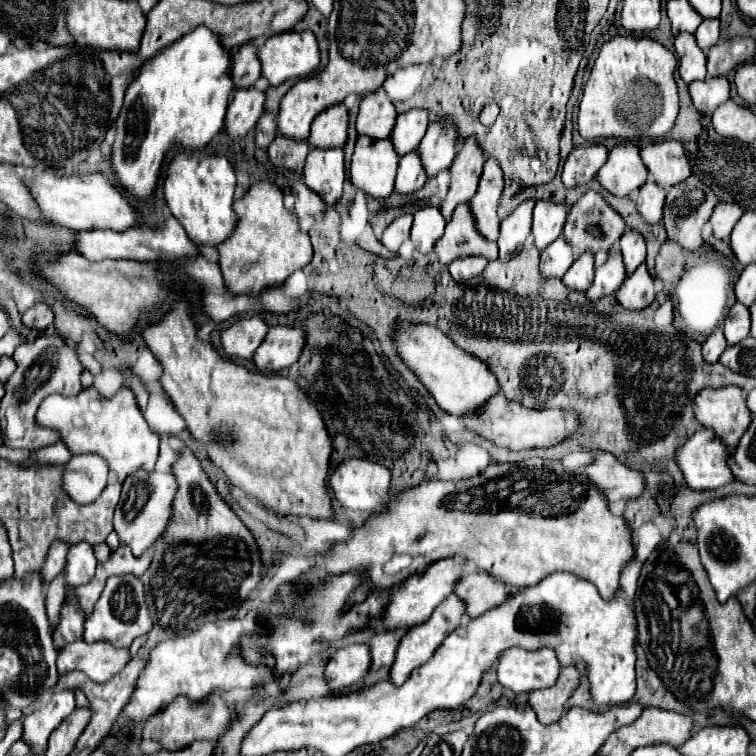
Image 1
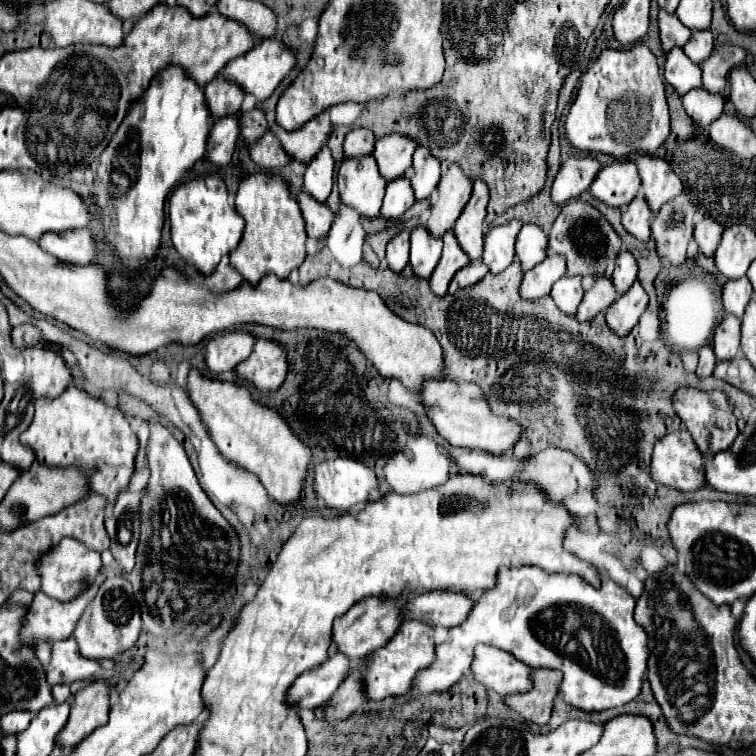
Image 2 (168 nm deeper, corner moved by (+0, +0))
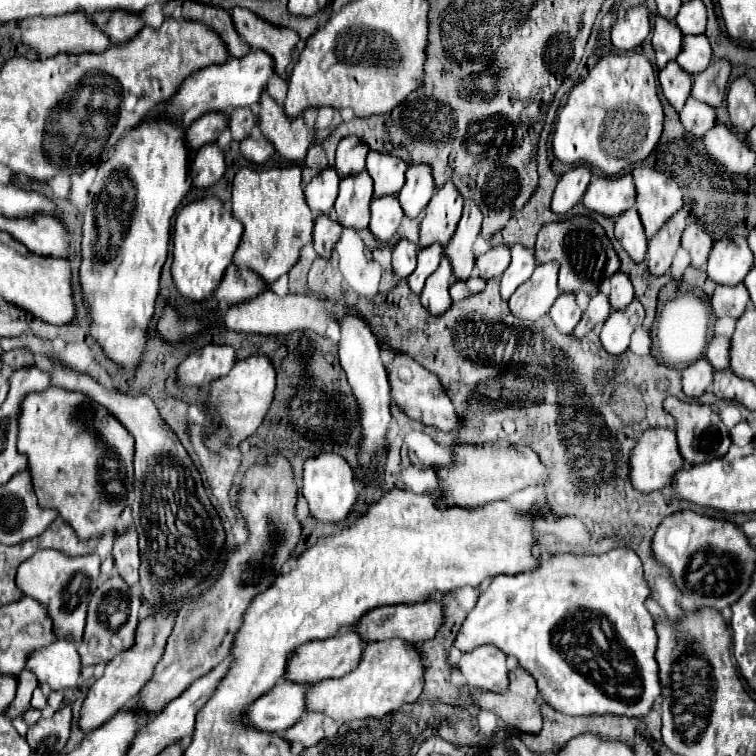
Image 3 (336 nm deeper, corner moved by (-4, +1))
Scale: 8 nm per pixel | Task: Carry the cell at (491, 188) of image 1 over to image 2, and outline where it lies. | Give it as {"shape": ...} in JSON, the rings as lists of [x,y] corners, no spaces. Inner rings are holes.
{"shape":[[[475,180],[471,200],[463,208],[459,220],[455,222],[455,228],[453,228],[453,234],[455,234],[455,238],[459,242],[459,246],[471,258],[471,262],[481,260],[481,252],[483,252],[483,220],[485,220],[485,214],[487,214],[485,212],[487,200],[489,200],[487,184],[483,184],[483,180]]]}

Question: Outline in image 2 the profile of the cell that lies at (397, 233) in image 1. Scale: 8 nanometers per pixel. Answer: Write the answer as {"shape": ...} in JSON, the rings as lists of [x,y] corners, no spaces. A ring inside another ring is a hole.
{"shape":[[[401,230],[389,244],[387,244],[387,266],[393,272],[403,272],[409,264],[409,232]]]}

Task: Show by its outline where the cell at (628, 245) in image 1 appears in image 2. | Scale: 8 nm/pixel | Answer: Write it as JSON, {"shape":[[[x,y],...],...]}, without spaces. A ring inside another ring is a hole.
{"shape":[[[623,250],[617,256],[615,270],[613,270],[611,278],[613,278],[613,286],[615,286],[617,294],[625,294],[631,288],[631,284],[635,282],[637,268],[635,268],[635,260],[631,260],[631,254],[627,250]]]}

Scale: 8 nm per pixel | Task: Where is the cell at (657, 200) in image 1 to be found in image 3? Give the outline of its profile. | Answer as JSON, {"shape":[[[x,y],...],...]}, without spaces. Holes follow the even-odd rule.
{"shape":[[[635,207],[615,219],[615,237],[623,243],[625,251],[631,255],[635,263],[641,263],[645,259],[647,235],[643,235],[643,223]]]}

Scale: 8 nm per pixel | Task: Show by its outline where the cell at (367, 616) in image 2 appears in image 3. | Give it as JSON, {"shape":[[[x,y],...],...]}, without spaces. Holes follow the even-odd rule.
{"shape":[[[355,629],[343,631],[329,639],[317,639],[309,641],[303,647],[297,647],[293,657],[287,663],[287,679],[297,683],[319,683],[329,677],[341,677],[355,669],[355,663],[359,663],[359,655],[363,655],[363,639],[359,639],[359,633]]]}

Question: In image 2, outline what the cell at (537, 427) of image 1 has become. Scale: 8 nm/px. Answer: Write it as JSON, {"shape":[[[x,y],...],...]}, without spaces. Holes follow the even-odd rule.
{"shape":[[[431,378],[421,386],[421,406],[427,412],[427,418],[437,428],[451,446],[485,450],[491,454],[503,454],[509,450],[521,436],[521,426],[515,420],[491,414],[483,392],[477,384],[453,382],[449,378]]]}

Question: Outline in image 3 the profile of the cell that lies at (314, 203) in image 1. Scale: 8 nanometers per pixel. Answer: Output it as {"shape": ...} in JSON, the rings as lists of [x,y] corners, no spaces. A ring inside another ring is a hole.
{"shape":[[[317,215],[315,217],[315,229],[313,229],[313,247],[321,257],[329,257],[331,249],[339,241],[341,225],[333,221],[329,215]]]}

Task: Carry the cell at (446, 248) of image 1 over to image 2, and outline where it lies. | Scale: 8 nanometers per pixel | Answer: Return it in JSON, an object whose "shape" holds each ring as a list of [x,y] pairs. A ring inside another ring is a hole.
{"shape":[[[447,232],[447,236],[443,236],[443,256],[431,276],[431,292],[439,298],[443,298],[447,294],[449,282],[455,276],[455,272],[459,272],[463,266],[467,266],[471,260],[467,260],[467,254],[461,252],[453,232]]]}

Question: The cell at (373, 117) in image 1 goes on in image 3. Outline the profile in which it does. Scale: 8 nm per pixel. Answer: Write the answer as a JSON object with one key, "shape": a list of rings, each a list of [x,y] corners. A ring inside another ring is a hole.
{"shape":[[[353,135],[341,139],[341,143],[337,147],[337,159],[335,159],[337,173],[339,175],[353,175],[353,173],[363,171],[367,151],[369,151],[369,147]]]}

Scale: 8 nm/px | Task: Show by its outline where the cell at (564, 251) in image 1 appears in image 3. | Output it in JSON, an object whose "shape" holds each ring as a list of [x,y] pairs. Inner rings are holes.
{"shape":[[[559,263],[539,265],[531,279],[509,297],[511,313],[529,321],[537,321],[541,315],[545,315],[559,295],[557,275]]]}

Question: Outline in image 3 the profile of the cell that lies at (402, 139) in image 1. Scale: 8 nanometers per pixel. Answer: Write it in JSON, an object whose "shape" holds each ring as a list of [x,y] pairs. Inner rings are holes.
{"shape":[[[369,151],[365,169],[373,177],[375,197],[383,197],[383,195],[399,193],[399,187],[403,187],[407,163],[403,163],[403,159],[399,159],[399,157],[387,155],[387,153]]]}

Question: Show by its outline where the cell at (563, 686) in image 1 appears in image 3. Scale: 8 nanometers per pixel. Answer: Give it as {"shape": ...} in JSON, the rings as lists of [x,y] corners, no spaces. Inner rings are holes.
{"shape":[[[521,667],[509,671],[511,687],[505,693],[485,691],[479,697],[479,707],[497,713],[507,725],[523,733],[539,733],[543,727],[541,705],[537,703],[537,683]]]}

